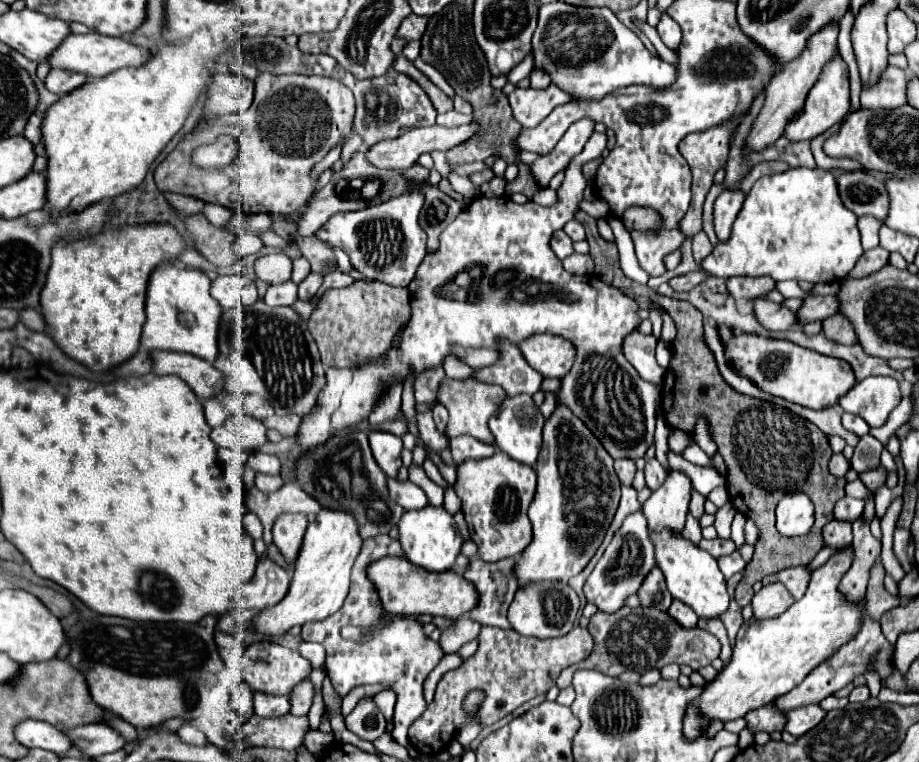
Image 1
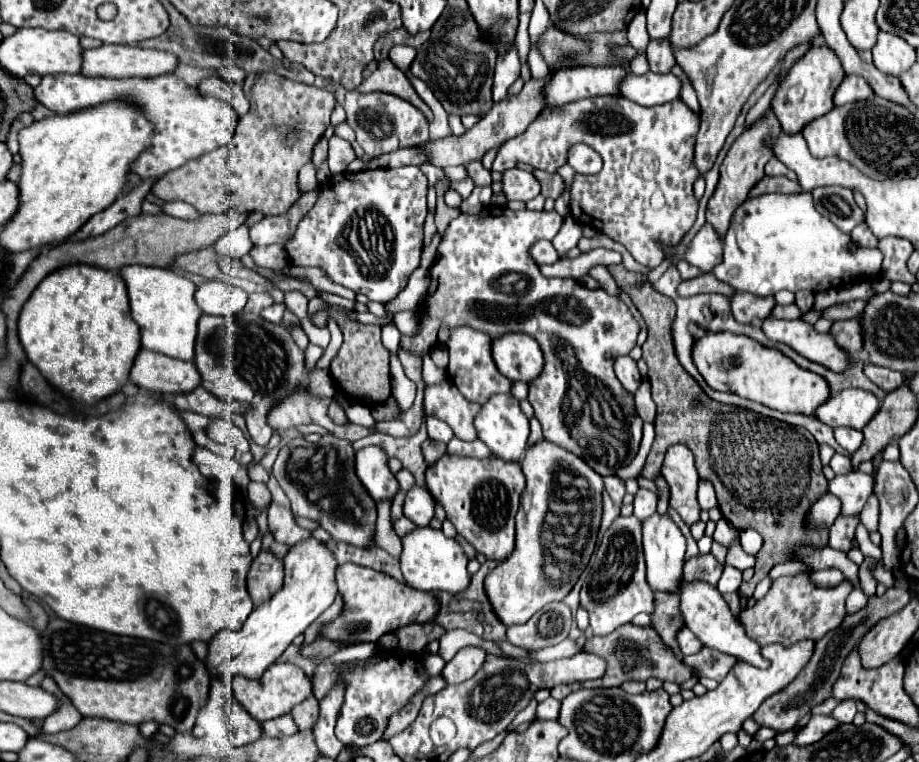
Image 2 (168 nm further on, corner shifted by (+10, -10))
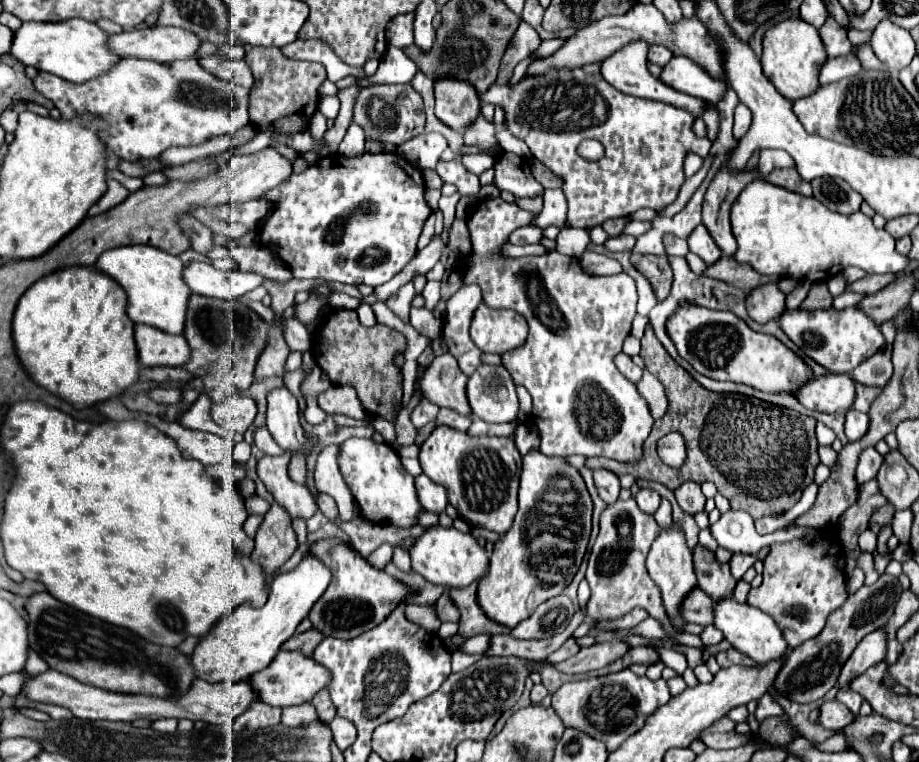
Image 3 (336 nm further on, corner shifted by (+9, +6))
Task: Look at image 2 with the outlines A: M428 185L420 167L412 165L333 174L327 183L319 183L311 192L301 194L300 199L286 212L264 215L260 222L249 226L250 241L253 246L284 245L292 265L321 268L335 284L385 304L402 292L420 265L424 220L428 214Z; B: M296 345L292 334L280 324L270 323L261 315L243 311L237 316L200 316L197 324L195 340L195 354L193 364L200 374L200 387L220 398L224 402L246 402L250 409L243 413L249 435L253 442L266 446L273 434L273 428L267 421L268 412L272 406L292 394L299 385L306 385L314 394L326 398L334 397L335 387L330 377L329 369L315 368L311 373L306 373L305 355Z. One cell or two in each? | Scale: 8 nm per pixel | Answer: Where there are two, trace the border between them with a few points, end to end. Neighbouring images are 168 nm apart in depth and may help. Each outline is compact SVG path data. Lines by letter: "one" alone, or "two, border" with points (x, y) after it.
A: two, border (323, 183), (313, 205), (299, 220), (293, 234), (284, 245)
B: one

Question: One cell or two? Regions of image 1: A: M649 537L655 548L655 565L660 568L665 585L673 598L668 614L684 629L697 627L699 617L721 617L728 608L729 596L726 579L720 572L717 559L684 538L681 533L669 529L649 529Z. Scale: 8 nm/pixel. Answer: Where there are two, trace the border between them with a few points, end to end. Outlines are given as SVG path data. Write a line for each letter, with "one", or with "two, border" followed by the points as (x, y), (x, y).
A: two, border (673, 598), (675, 597), (687, 604), (698, 617)

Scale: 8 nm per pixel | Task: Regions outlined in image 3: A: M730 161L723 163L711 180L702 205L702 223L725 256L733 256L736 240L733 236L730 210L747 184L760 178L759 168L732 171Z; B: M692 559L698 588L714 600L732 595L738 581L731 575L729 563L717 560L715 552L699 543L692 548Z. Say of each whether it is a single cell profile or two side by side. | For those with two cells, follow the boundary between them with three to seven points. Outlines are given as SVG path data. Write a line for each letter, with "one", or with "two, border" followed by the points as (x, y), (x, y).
A: one
B: one

